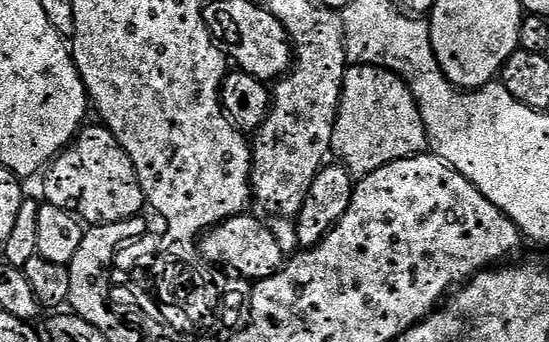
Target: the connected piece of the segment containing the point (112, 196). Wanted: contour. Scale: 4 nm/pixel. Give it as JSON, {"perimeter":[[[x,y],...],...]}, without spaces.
{"perimeter":[[[85,125],[76,139],[52,159],[43,175],[43,201],[47,205],[69,210],[88,226],[114,224],[143,215],[146,199],[138,172],[130,156],[126,156],[126,148],[118,144],[114,132],[110,132],[107,126],[95,125]]]}

